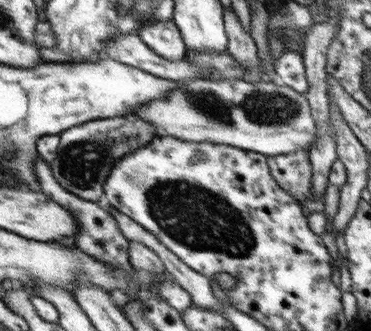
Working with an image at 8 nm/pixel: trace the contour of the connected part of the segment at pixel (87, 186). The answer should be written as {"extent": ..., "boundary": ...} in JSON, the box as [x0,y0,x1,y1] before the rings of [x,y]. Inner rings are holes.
{"extent":[51,116,156,201],"boundary":[[[118,116],[96,119],[72,127],[61,133],[62,143],[58,158],[51,162],[56,179],[68,191],[76,193],[88,201],[105,201],[105,184],[114,169],[114,161],[134,153],[136,149],[148,145],[156,137],[156,127],[140,117]]]}

